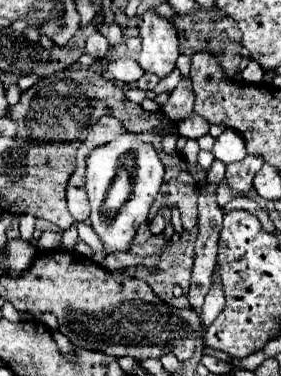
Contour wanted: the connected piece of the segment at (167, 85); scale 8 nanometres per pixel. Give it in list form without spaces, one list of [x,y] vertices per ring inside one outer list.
[[[174,68],[168,76],[164,76],[164,80],[160,80],[160,82],[156,84],[154,92],[156,92],[156,94],[160,94],[160,92],[164,92],[164,90],[174,90],[174,88],[176,88],[176,84],[178,84],[180,80],[182,80],[180,70],[178,70],[178,68]]]

